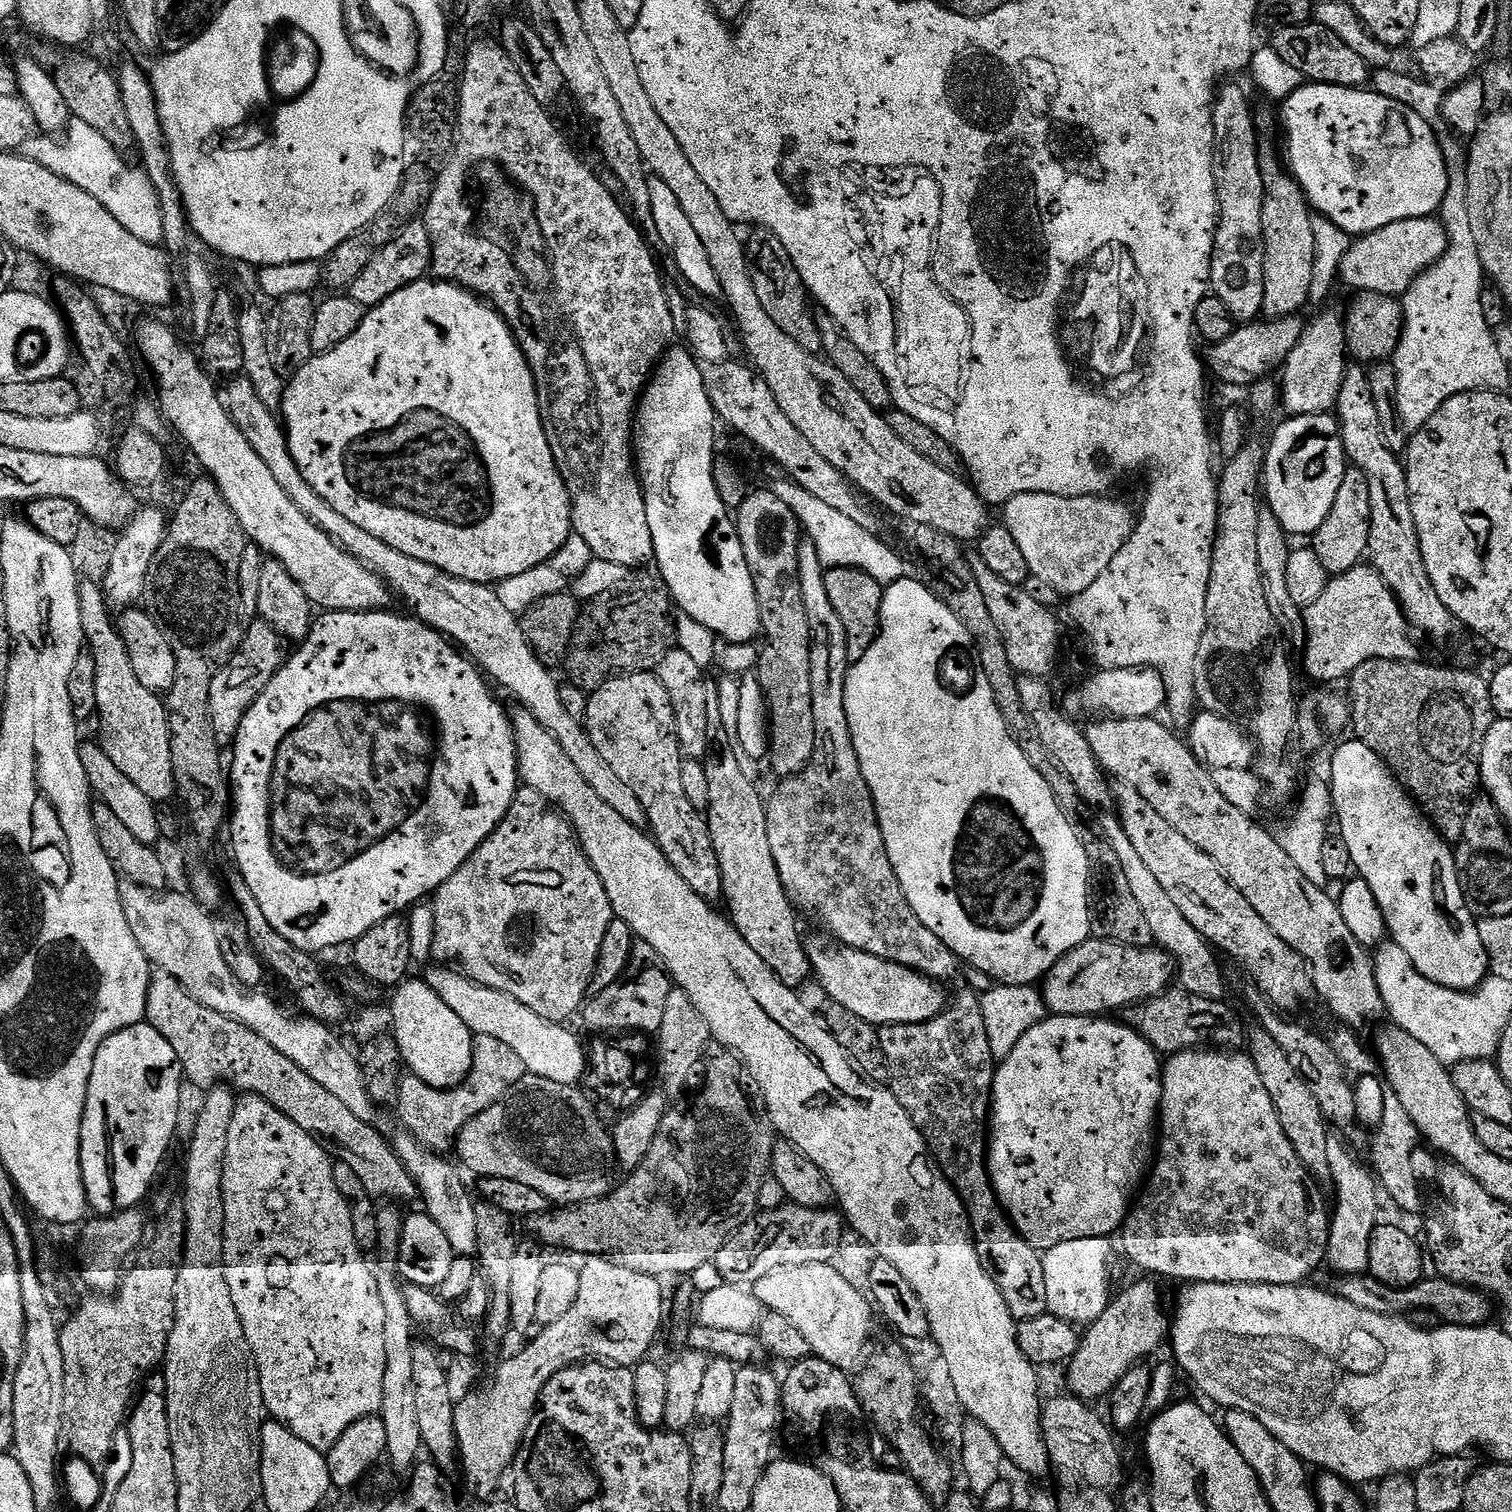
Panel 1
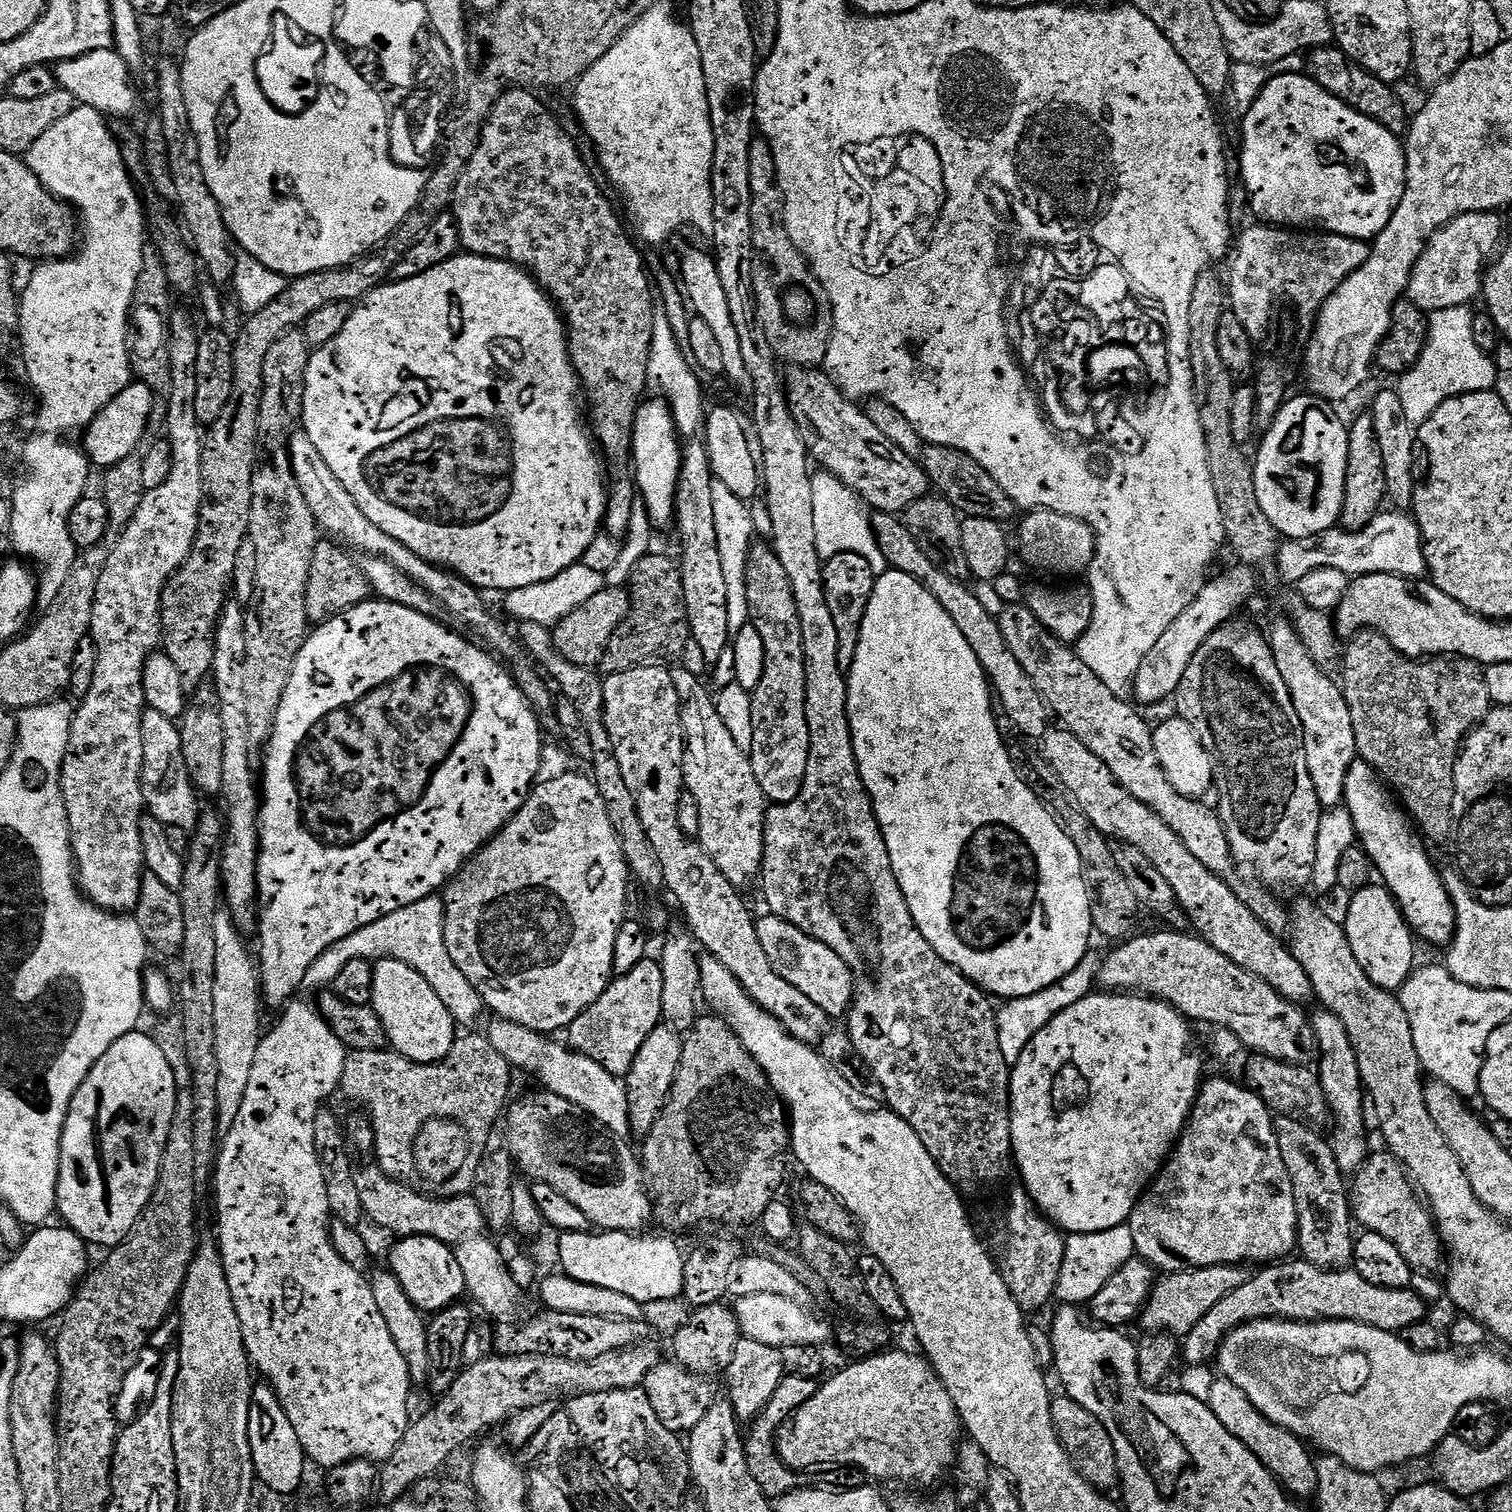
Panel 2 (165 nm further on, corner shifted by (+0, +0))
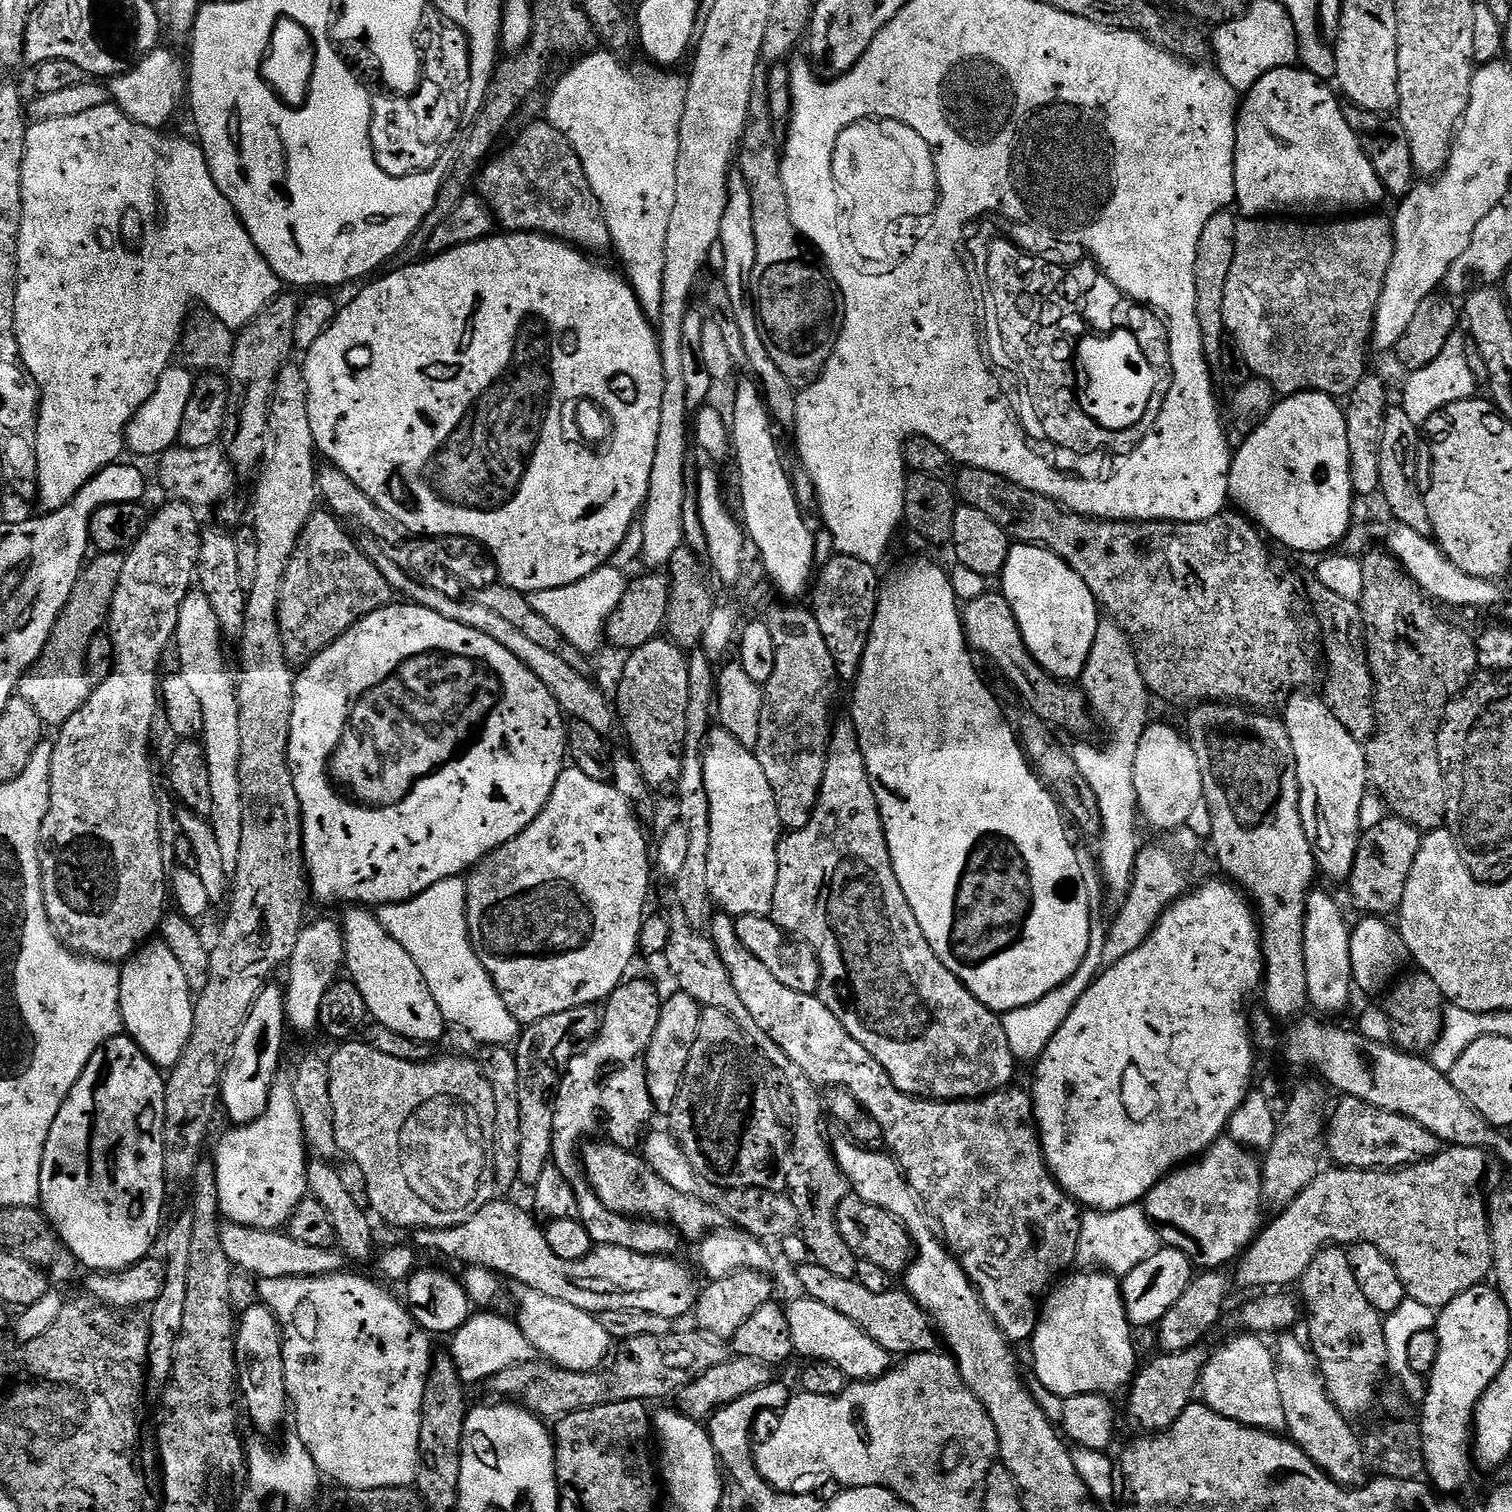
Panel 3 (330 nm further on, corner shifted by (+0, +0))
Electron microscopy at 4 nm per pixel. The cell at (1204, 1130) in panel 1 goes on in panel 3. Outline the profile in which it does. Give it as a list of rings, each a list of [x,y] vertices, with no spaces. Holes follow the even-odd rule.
[[[1221,1138],[1195,1162],[1159,1180],[1144,1197],[1142,1207],[1161,1241],[1169,1248],[1182,1250],[1201,1269],[1220,1270],[1223,1264],[1231,1265],[1260,1235],[1266,1220],[1264,1178],[1255,1158],[1238,1142]]]

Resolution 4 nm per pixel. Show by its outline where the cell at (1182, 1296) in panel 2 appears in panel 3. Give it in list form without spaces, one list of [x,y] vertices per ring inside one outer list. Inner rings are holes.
[[[1445,1147],[1442,1151],[1439,1152],[1436,1156],[1432,1157],[1431,1160],[1424,1160],[1421,1164],[1413,1164],[1407,1168],[1398,1168],[1395,1170],[1377,1170],[1374,1168],[1341,1168],[1339,1166],[1328,1166],[1321,1170],[1317,1176],[1310,1182],[1310,1186],[1306,1186],[1302,1190],[1302,1194],[1298,1194],[1294,1198],[1294,1202],[1290,1202],[1290,1206],[1279,1209],[1276,1216],[1267,1221],[1263,1225],[1262,1231],[1247,1248],[1244,1249],[1242,1255],[1239,1257],[1238,1263],[1235,1265],[1236,1268],[1236,1280],[1234,1276],[1234,1284],[1240,1288],[1256,1288],[1252,1290],[1284,1290],[1289,1286],[1287,1284],[1295,1285],[1301,1278],[1302,1274],[1306,1274],[1306,1266],[1310,1266],[1310,1262],[1314,1262],[1314,1258],[1322,1251],[1323,1248],[1331,1248],[1333,1246],[1351,1246],[1353,1244],[1373,1244],[1378,1246],[1378,1250],[1382,1250],[1382,1254],[1386,1254],[1386,1258],[1390,1258],[1390,1262],[1394,1266],[1394,1270],[1398,1270],[1398,1278],[1402,1278],[1402,1286],[1404,1287],[1404,1294],[1407,1299],[1418,1302],[1422,1306],[1433,1310],[1439,1310],[1447,1306],[1450,1302],[1454,1302],[1454,1298],[1458,1298],[1458,1294],[1466,1294],[1466,1290],[1470,1290],[1474,1286],[1485,1283],[1493,1275],[1492,1271],[1492,1226],[1488,1222],[1488,1200],[1486,1199],[1486,1192],[1484,1196],[1484,1175],[1488,1172],[1488,1158],[1490,1158],[1489,1153],[1483,1148],[1461,1148],[1461,1147]]]

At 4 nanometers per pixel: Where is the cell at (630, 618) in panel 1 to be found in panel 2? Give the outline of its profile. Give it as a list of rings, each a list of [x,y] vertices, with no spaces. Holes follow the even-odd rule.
[[[656,554],[644,556],[633,570],[630,595],[632,608],[622,626],[614,630],[614,638],[610,638],[610,646],[598,666],[601,673],[625,672],[631,668],[642,668],[645,664],[668,662],[664,660],[679,661],[692,639],[680,565],[673,557],[671,560],[668,556]]]

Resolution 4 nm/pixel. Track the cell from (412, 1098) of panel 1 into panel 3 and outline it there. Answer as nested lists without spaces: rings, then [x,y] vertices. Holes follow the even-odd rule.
[[[344,1042],[331,1057],[327,1057],[330,1074],[330,1098],[334,1098],[334,1134],[337,1149],[347,1159],[356,1162],[366,1174],[366,1190],[369,1192],[371,1211],[381,1216],[396,1228],[411,1230],[435,1230],[437,1228],[457,1228],[466,1218],[474,1218],[482,1206],[497,1199],[496,1175],[494,1174],[494,1090],[486,1082],[486,1074],[475,1059],[463,1060],[460,1056],[444,1056],[418,1062],[402,1062],[402,1058],[390,1058],[390,1054],[371,1047],[367,1042]]]

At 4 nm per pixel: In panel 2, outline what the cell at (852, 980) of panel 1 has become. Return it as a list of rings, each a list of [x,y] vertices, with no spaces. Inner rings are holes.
[[[771,914],[759,917],[756,929],[758,942],[762,942],[762,950],[766,950],[770,964],[786,982],[790,982],[790,986],[802,990],[802,994],[806,994],[806,998],[810,998],[810,1002],[814,1002],[814,1006],[829,1018],[843,1017],[847,1013],[854,999],[854,973],[838,954],[834,954],[834,950],[830,950],[830,946]]]

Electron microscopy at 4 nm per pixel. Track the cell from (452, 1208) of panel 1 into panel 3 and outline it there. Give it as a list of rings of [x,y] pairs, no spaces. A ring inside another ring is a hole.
[[[517,1287],[515,1291],[516,1313],[514,1313],[514,1319],[520,1325],[522,1334],[526,1334],[526,1338],[530,1338],[536,1352],[541,1354],[547,1363],[575,1372],[595,1372],[605,1367],[606,1361],[609,1359],[608,1351],[614,1347],[614,1341],[610,1334],[606,1334],[606,1330],[593,1313],[578,1310],[578,1306],[570,1306],[570,1302],[558,1302],[558,1298],[550,1298],[538,1290]]]

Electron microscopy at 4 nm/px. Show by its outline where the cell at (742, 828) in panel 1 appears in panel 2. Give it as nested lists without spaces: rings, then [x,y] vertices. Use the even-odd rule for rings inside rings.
[[[700,438],[689,439],[680,453],[680,481],[676,487],[674,526],[680,530],[678,563],[691,640],[698,642],[709,666],[716,666],[723,656],[725,659],[729,655],[730,641],[733,639],[729,629],[726,579],[718,550],[717,523],[714,522],[713,479],[705,441]]]

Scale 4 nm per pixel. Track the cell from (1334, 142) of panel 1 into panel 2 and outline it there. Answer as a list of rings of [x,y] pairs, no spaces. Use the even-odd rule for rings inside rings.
[[[1286,73],[1284,75],[1273,75],[1267,86],[1259,94],[1257,101],[1250,106],[1248,112],[1243,113],[1242,120],[1244,125],[1240,128],[1240,176],[1242,187],[1246,193],[1246,204],[1252,212],[1256,215],[1255,219],[1260,222],[1267,222],[1273,226],[1281,228],[1290,228],[1293,230],[1319,230],[1321,232],[1333,232],[1334,234],[1342,234],[1346,238],[1358,238],[1359,240],[1367,240],[1369,242],[1375,240],[1378,234],[1382,234],[1382,230],[1386,230],[1386,222],[1390,222],[1390,218],[1394,218],[1394,210],[1398,210],[1398,202],[1402,202],[1402,194],[1406,190],[1406,158],[1404,157],[1404,146],[1401,137],[1395,136],[1390,130],[1386,130],[1386,126],[1382,126],[1378,122],[1374,122],[1370,118],[1366,118],[1358,110],[1354,110],[1346,102],[1342,102],[1334,94],[1330,94],[1322,86],[1318,86],[1318,82],[1314,82],[1312,77],[1301,73]]]

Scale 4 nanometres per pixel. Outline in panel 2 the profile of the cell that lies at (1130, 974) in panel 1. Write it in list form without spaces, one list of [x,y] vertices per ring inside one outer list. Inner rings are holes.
[[[1163,930],[1164,932],[1150,932],[1146,936],[1133,935],[1123,942],[1117,943],[1109,956],[1101,959],[1098,984],[1101,989],[1109,992],[1127,992],[1139,994],[1149,998],[1164,1000],[1175,1008],[1181,1016],[1189,1021],[1201,1020],[1204,1024],[1229,1028],[1241,1039],[1245,1047],[1253,1053],[1274,1057],[1276,1060],[1292,1063],[1307,1063],[1315,1053],[1316,1036],[1309,1015],[1299,1005],[1290,1002],[1262,978],[1242,970],[1230,958],[1218,954],[1214,946],[1201,940],[1196,934],[1184,930]]]

